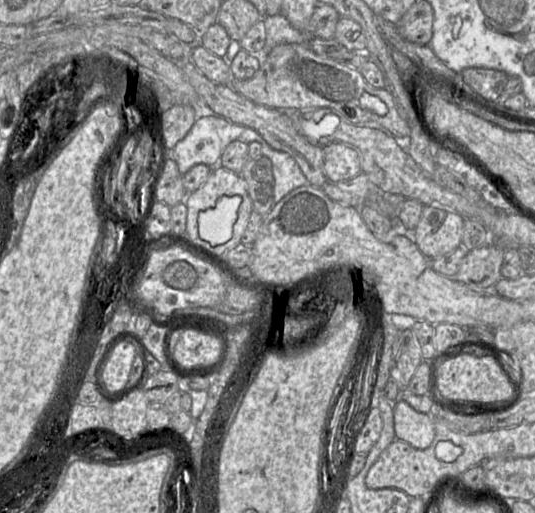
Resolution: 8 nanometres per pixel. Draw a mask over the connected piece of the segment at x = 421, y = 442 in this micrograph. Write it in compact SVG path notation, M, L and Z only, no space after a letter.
M398 399L394 404L394 431L396 440L405 441L416 449L426 449L435 438L434 418Z

